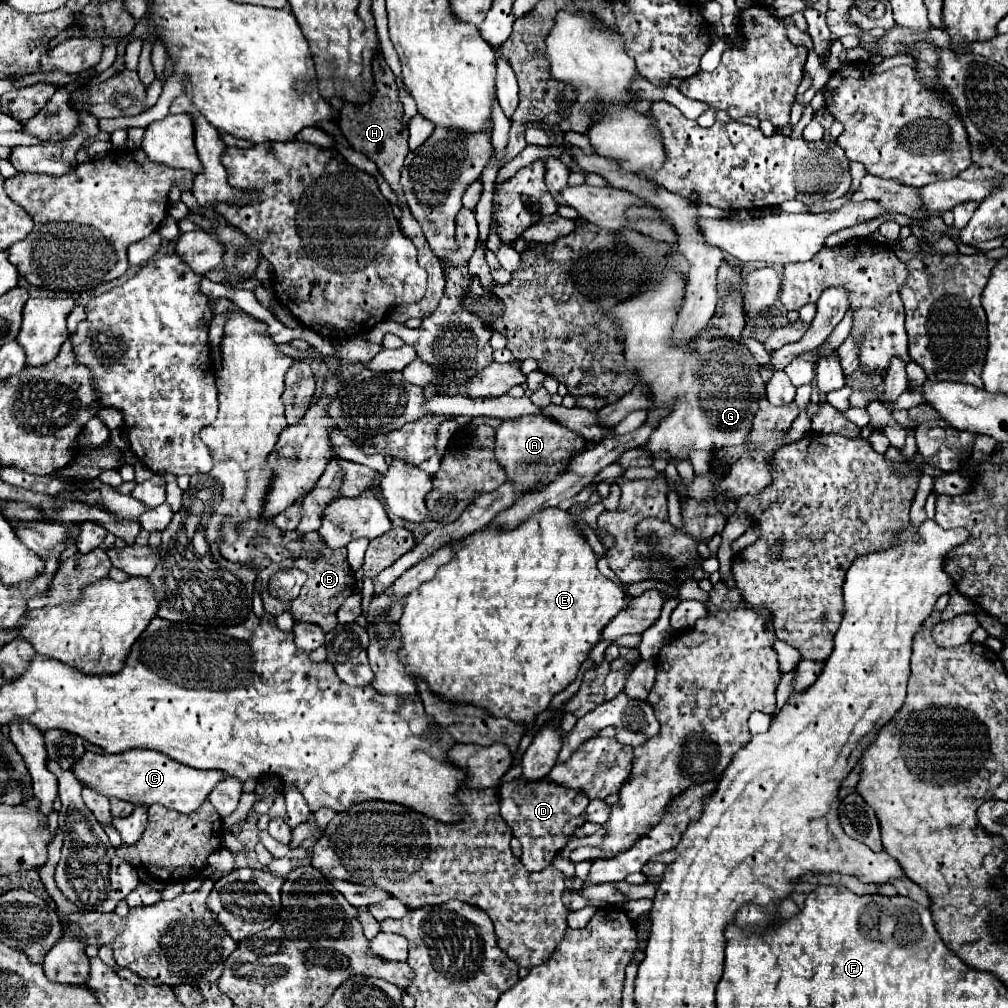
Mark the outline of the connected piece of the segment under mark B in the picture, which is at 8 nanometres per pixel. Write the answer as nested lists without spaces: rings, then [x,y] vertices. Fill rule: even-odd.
[[[225,518],[225,524],[221,524],[219,552],[229,562],[251,566],[251,568],[257,570],[255,590],[263,598],[265,612],[269,612],[273,616],[283,612],[283,602],[275,600],[267,592],[267,580],[273,576],[273,572],[277,572],[279,568],[283,568],[287,564],[295,564],[297,568],[307,572],[309,578],[303,584],[303,590],[301,590],[299,598],[293,600],[293,604],[291,604],[293,610],[291,612],[293,612],[297,622],[299,620],[301,622],[315,622],[325,632],[335,628],[337,608],[343,604],[343,600],[347,596],[351,596],[351,592],[355,588],[355,578],[353,578],[351,566],[347,564],[347,550],[345,548],[339,548],[339,550],[327,548],[323,544],[323,540],[319,540],[317,532],[311,532],[311,534],[303,536],[303,540],[301,540],[299,536],[295,536],[295,532],[281,532],[279,528],[275,528],[273,522],[263,524],[261,520],[245,520],[241,524],[233,524],[233,522],[229,522],[229,518]]]

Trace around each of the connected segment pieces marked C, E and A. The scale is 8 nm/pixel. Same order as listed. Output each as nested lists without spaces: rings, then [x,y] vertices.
[[[131,750],[123,754],[95,754],[85,752],[83,760],[73,768],[79,782],[103,792],[107,798],[129,800],[131,804],[161,804],[165,808],[189,814],[195,812],[209,796],[209,792],[223,780],[219,770],[197,770],[185,764],[179,764],[161,752],[151,750]]]
[[[545,508],[541,512],[531,514],[531,518],[523,520],[513,530],[489,524],[489,526],[465,536],[463,540],[455,542],[453,548],[455,548],[453,550],[455,556],[451,556],[451,562],[443,564],[439,568],[439,572],[429,582],[421,584],[415,594],[409,594],[403,600],[403,614],[399,620],[403,652],[399,652],[399,654],[403,656],[403,662],[407,662],[407,672],[411,672],[411,676],[423,676],[435,694],[443,696],[445,700],[465,700],[471,704],[481,704],[493,716],[503,716],[503,718],[511,718],[515,722],[523,722],[529,732],[535,724],[537,714],[543,712],[545,708],[549,708],[551,698],[557,692],[565,690],[577,678],[581,664],[589,656],[589,650],[601,640],[599,632],[603,630],[603,624],[607,624],[613,616],[617,616],[629,602],[625,600],[623,590],[613,580],[601,576],[601,572],[597,568],[597,554],[589,546],[587,538],[573,524],[569,510]]]
[[[521,416],[515,420],[503,420],[495,432],[495,458],[503,464],[507,478],[519,480],[527,492],[551,482],[571,462],[571,458],[587,446],[585,438],[575,436],[571,430],[567,432],[567,428],[555,424],[555,420],[547,420],[547,416]]]

